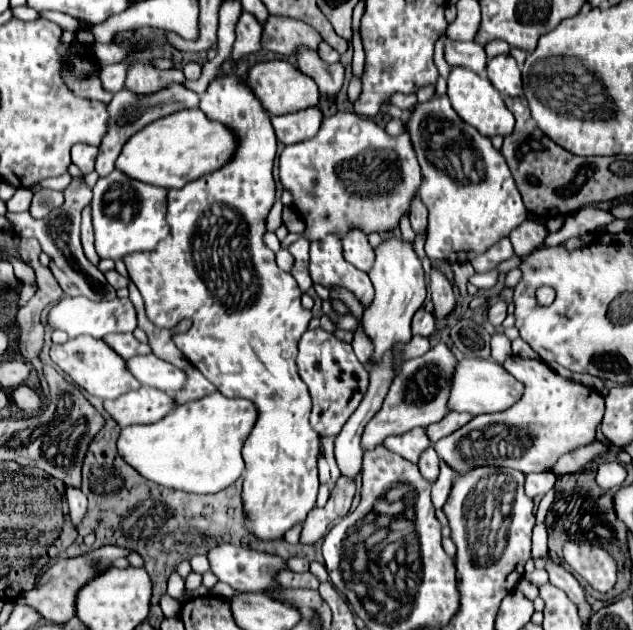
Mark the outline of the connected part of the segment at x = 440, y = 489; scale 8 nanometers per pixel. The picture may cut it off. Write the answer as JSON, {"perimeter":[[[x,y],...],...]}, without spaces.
{"perimeter":[[[440,462],[440,472],[432,484],[431,500],[436,509],[442,509],[450,493],[455,473],[445,462]]]}

